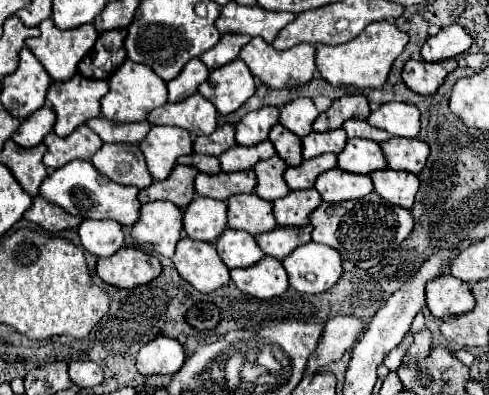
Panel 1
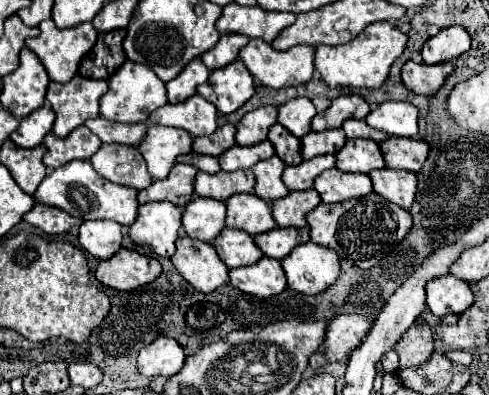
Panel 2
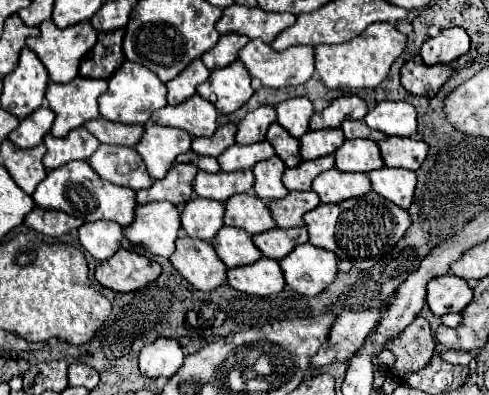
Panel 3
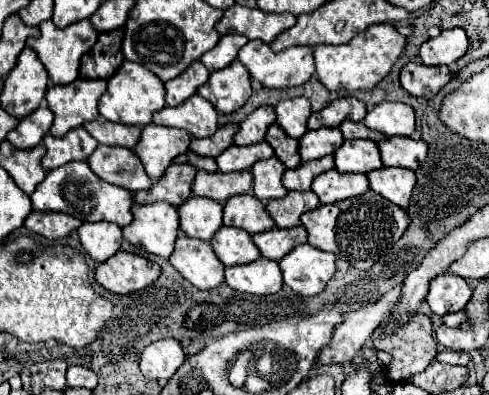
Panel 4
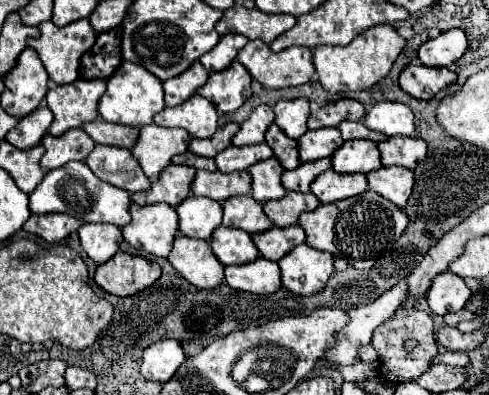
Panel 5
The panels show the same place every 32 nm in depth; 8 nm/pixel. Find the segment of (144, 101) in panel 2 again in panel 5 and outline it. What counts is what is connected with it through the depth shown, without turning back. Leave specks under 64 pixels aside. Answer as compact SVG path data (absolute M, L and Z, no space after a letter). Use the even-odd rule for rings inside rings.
M122 62L120 68L114 72L114 76L108 78L108 90L106 96L100 98L98 112L106 122L126 124L126 126L146 126L152 122L152 116L158 114L164 108L164 90L162 82L152 76L146 68L140 68L140 64Z

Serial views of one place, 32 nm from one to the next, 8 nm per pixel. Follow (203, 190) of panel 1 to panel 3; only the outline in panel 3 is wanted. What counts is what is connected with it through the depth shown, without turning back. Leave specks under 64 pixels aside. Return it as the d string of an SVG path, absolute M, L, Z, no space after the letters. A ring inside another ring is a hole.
M250 170L238 172L198 172L194 180L194 192L202 198L212 198L218 202L226 202L230 196L240 192L252 192L254 174Z

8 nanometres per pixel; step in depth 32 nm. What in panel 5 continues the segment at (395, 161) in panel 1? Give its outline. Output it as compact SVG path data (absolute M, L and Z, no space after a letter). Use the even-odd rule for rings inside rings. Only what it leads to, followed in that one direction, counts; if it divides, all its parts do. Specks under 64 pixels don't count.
M392 136L384 142L378 142L384 166L404 166L414 170L418 162L426 158L426 142L420 138Z

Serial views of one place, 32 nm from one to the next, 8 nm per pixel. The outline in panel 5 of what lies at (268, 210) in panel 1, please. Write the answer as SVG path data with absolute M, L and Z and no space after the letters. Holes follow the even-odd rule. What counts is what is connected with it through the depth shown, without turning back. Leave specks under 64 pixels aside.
M232 196L224 202L224 226L234 226L240 230L246 230L248 234L264 232L272 228L274 224L264 214L262 204L256 202L252 196Z

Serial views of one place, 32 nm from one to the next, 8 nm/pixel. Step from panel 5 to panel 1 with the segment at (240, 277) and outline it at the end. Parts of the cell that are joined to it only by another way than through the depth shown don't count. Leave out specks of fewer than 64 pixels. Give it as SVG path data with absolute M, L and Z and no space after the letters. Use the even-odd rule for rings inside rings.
M264 256L258 264L250 268L238 268L230 272L232 282L238 290L254 298L274 298L282 296L288 290L288 272L282 262L270 256Z

